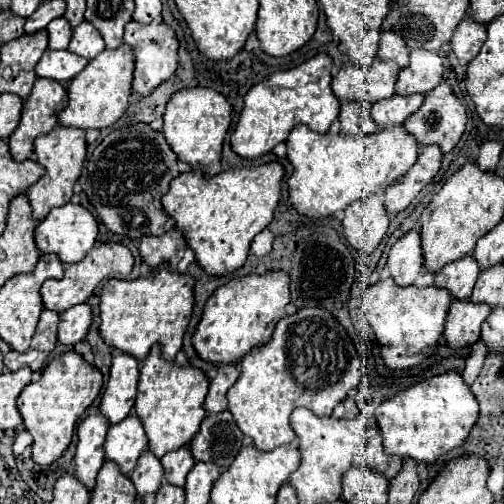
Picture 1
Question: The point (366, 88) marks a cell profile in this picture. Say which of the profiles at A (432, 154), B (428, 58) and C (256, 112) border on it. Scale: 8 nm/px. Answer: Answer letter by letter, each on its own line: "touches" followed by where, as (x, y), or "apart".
A: apart
B: touches (396, 80)
C: touches (332, 89)

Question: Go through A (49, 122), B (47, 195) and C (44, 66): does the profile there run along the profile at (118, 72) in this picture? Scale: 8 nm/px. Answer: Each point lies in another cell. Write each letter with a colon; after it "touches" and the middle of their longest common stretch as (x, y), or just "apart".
A: touches (65, 105)
B: touches (73, 127)
C: touches (78, 72)

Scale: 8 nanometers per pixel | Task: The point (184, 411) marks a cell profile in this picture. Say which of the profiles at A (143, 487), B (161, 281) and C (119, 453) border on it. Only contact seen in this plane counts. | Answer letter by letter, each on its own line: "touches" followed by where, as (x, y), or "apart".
A: touches (153, 453)
B: touches (161, 350)
C: touches (142, 426)

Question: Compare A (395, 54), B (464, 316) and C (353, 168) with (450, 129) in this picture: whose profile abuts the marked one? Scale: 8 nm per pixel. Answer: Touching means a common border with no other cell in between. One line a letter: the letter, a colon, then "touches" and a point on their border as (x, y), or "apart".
A: apart
B: apart
C: touches (411, 134)

